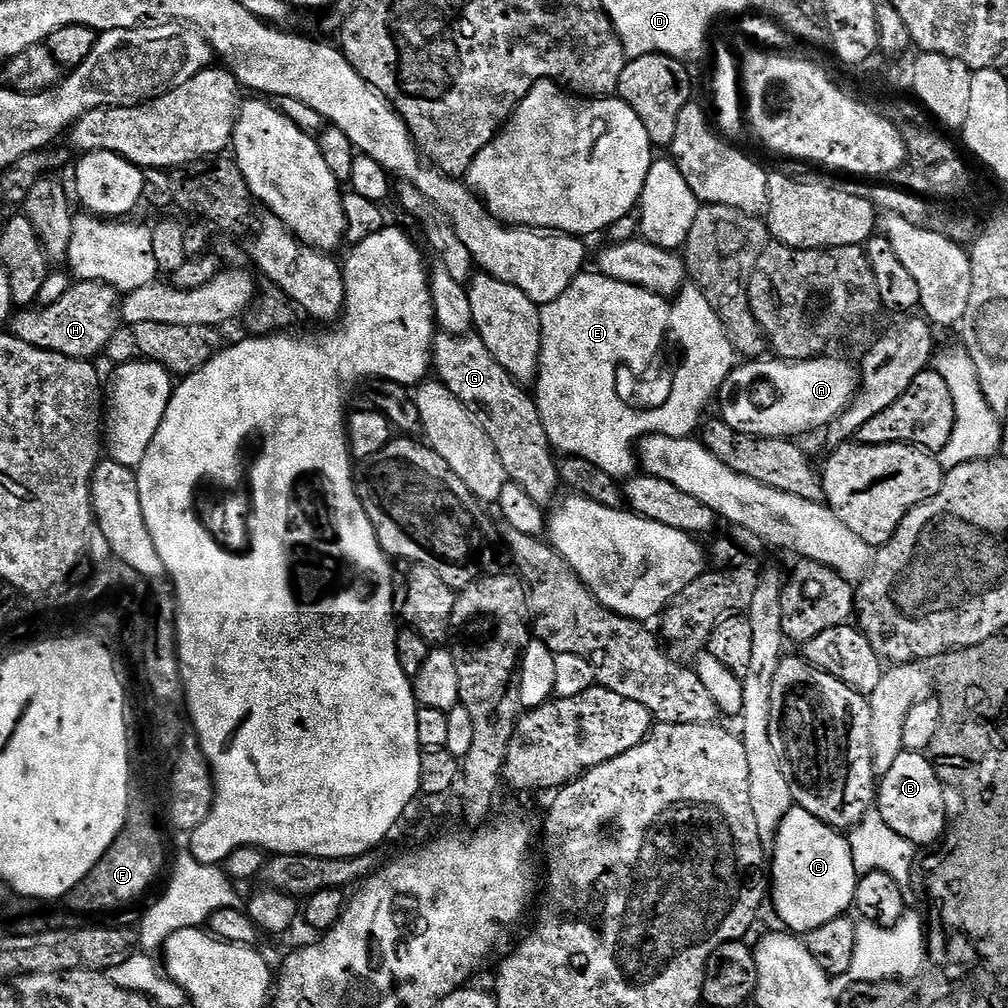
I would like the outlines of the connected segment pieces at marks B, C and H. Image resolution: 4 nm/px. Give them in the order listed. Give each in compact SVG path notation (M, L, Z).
M901 750L896 753L894 762L890 762L890 770L879 777L874 808L882 814L890 830L902 834L902 838L910 843L917 846L935 845L945 835L950 824L944 797L945 787L935 763L925 753Z
M793 807L782 818L776 831L776 843L770 849L770 904L776 907L776 916L783 927L793 934L807 934L826 926L834 918L845 915L853 907L856 898L858 873L854 870L854 858L850 854L847 835L829 828L826 822L814 818L806 810Z
M82 280L73 283L72 289L62 294L58 302L17 311L10 321L10 332L35 348L66 354L75 360L92 360L114 338L121 323L120 301L121 297L110 285Z

